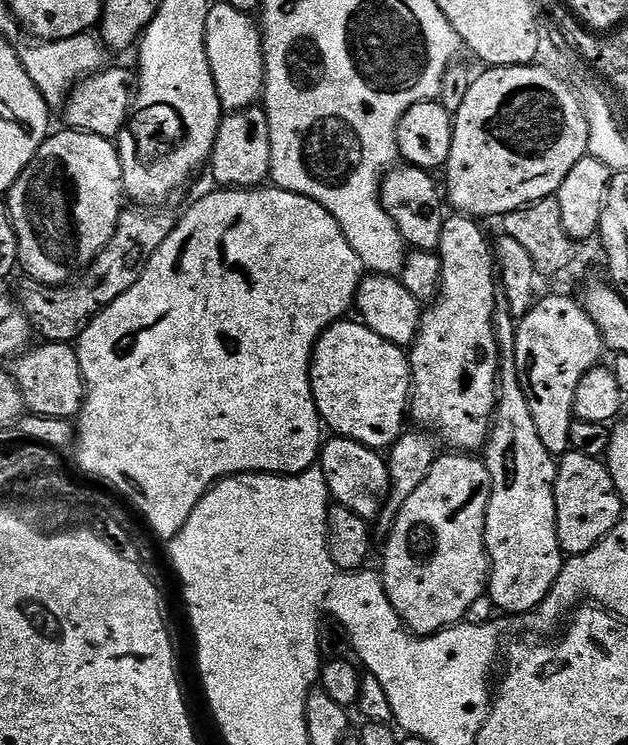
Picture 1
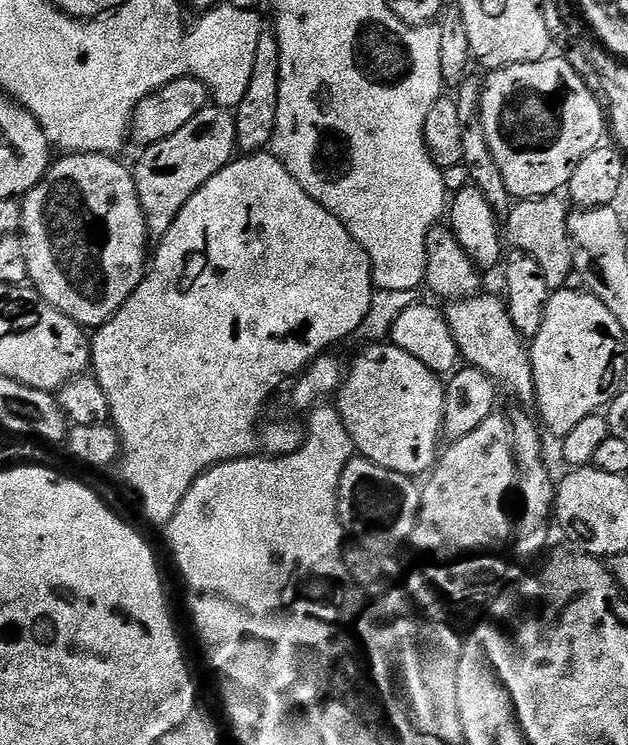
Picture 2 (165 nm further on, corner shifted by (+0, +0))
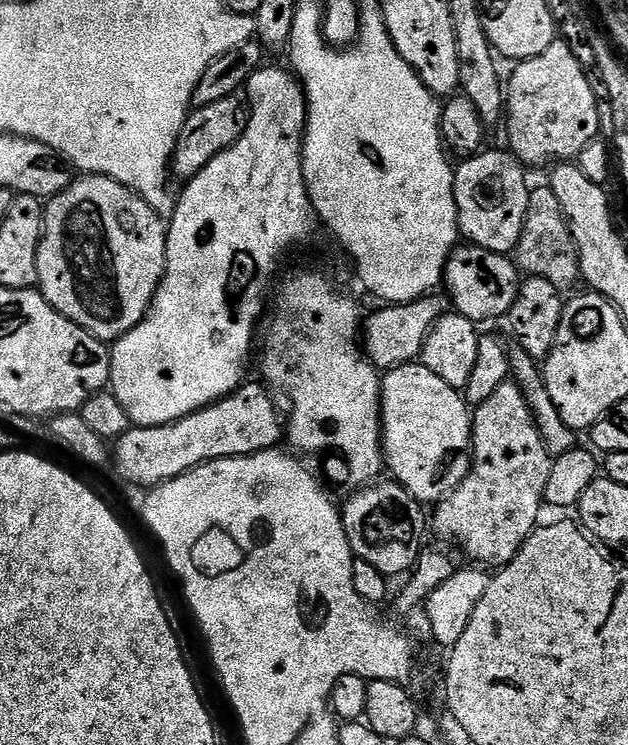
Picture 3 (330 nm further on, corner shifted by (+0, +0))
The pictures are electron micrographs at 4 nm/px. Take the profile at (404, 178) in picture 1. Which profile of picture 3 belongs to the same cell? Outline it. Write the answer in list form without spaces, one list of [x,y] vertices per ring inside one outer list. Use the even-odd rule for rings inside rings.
[[[457,246],[448,255],[443,283],[446,288],[448,284],[447,295],[450,297],[451,307],[472,321],[481,322],[480,320],[496,320],[499,316],[500,319],[507,317],[514,306],[521,279],[522,273],[516,267],[515,259],[509,258],[505,253],[475,246]]]

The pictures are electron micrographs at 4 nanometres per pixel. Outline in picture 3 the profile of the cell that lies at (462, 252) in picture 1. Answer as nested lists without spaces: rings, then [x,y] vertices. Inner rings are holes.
[[[481,150],[459,161],[454,168],[454,198],[458,206],[461,237],[469,245],[491,252],[515,253],[526,222],[530,183],[525,165],[511,151]]]

